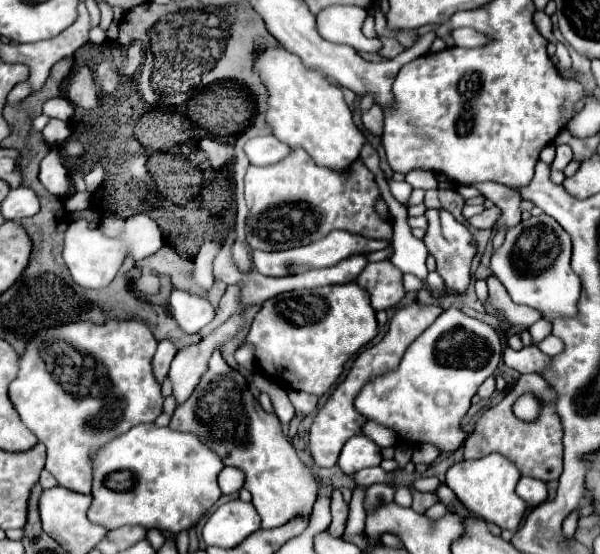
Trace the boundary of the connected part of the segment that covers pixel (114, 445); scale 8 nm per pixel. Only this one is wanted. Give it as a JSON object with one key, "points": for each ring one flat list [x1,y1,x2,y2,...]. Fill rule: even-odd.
{"points":[[153,423,135,425,93,457,93,505,87,517,107,529,141,525,145,529,189,531,221,497,217,475,221,459,195,435,175,433]]}

